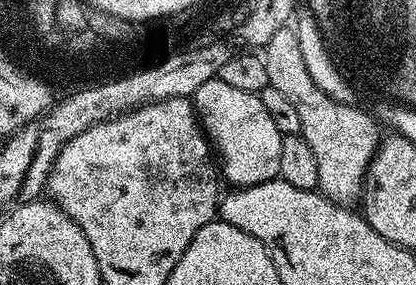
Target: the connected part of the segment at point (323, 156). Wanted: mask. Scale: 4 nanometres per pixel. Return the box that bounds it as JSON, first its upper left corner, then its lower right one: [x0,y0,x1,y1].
[263,28,379,204]

